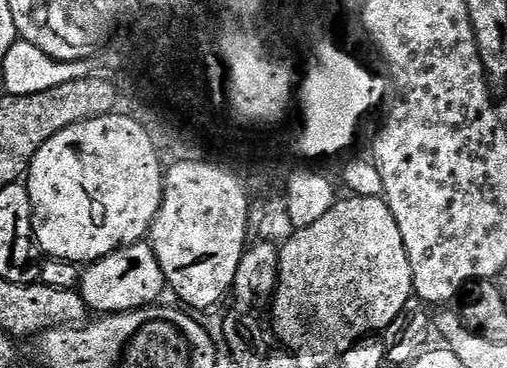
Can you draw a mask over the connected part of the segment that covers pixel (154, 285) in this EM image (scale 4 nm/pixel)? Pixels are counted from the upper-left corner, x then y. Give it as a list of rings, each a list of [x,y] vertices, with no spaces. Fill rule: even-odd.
[[[146,240],[121,246],[108,256],[89,263],[81,271],[80,293],[86,302],[86,309],[102,316],[153,306],[161,299],[158,297],[162,290],[166,289],[166,277],[160,268],[160,260],[156,260],[156,252]]]

